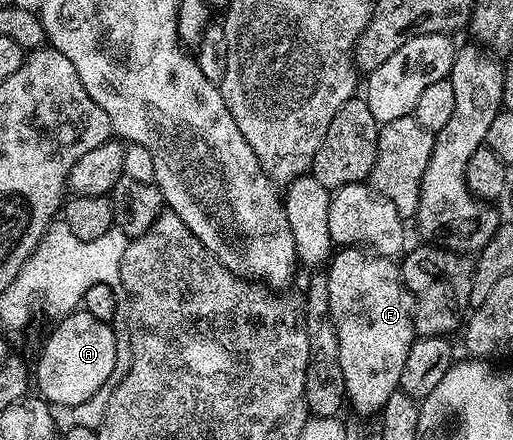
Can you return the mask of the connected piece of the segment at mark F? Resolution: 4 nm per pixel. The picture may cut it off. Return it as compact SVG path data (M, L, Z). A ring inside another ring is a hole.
M358 247L336 250L325 274L329 285L329 309L341 349L347 403L355 406L356 416L378 416L398 388L405 357L409 357L409 349L417 338L415 299L405 285L398 262Z

